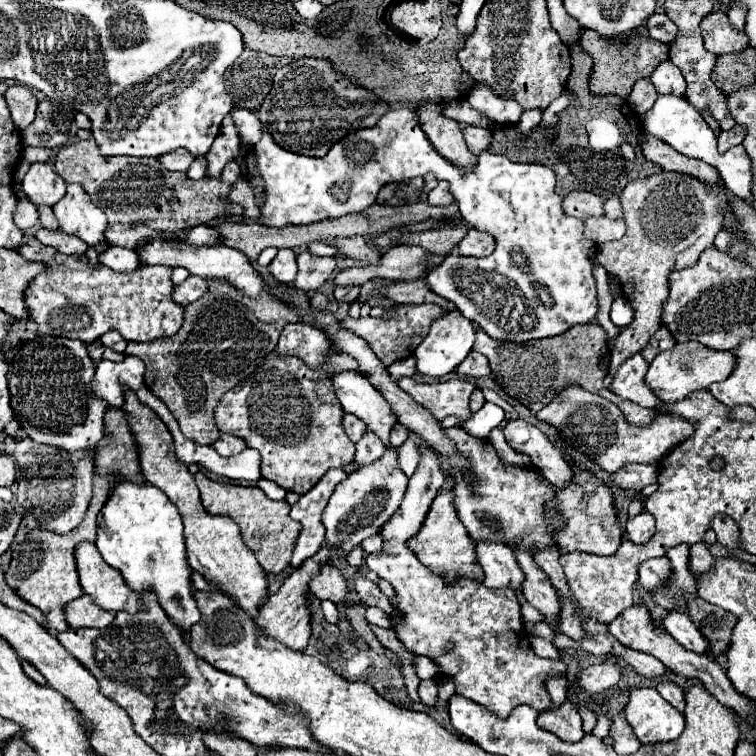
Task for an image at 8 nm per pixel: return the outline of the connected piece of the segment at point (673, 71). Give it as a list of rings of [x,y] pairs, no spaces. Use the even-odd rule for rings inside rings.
[[[670,60],[662,62],[654,74],[652,74],[652,84],[656,86],[658,94],[674,94],[674,96],[684,96],[686,94],[686,82],[678,66],[674,66]]]

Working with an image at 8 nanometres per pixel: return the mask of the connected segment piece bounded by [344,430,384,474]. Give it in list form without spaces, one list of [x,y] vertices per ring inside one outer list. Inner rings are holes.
[[[370,430],[364,434],[364,438],[356,444],[356,456],[352,460],[352,464],[344,466],[344,470],[350,474],[356,468],[368,466],[372,462],[376,462],[376,458],[382,458],[384,454],[384,444],[380,442],[380,438],[376,438],[376,434],[372,434]]]

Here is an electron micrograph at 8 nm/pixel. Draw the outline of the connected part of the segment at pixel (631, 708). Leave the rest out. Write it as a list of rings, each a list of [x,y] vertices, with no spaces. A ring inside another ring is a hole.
[[[634,688],[624,708],[624,720],[640,744],[676,740],[684,730],[684,716],[670,706],[656,688]]]

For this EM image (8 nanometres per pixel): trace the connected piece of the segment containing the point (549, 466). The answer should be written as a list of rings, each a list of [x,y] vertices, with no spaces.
[[[510,420],[504,428],[504,436],[508,446],[516,452],[524,452],[532,458],[532,464],[544,474],[544,478],[556,486],[570,486],[574,480],[574,470],[564,462],[562,454],[554,448],[554,444],[532,424],[524,420]]]

